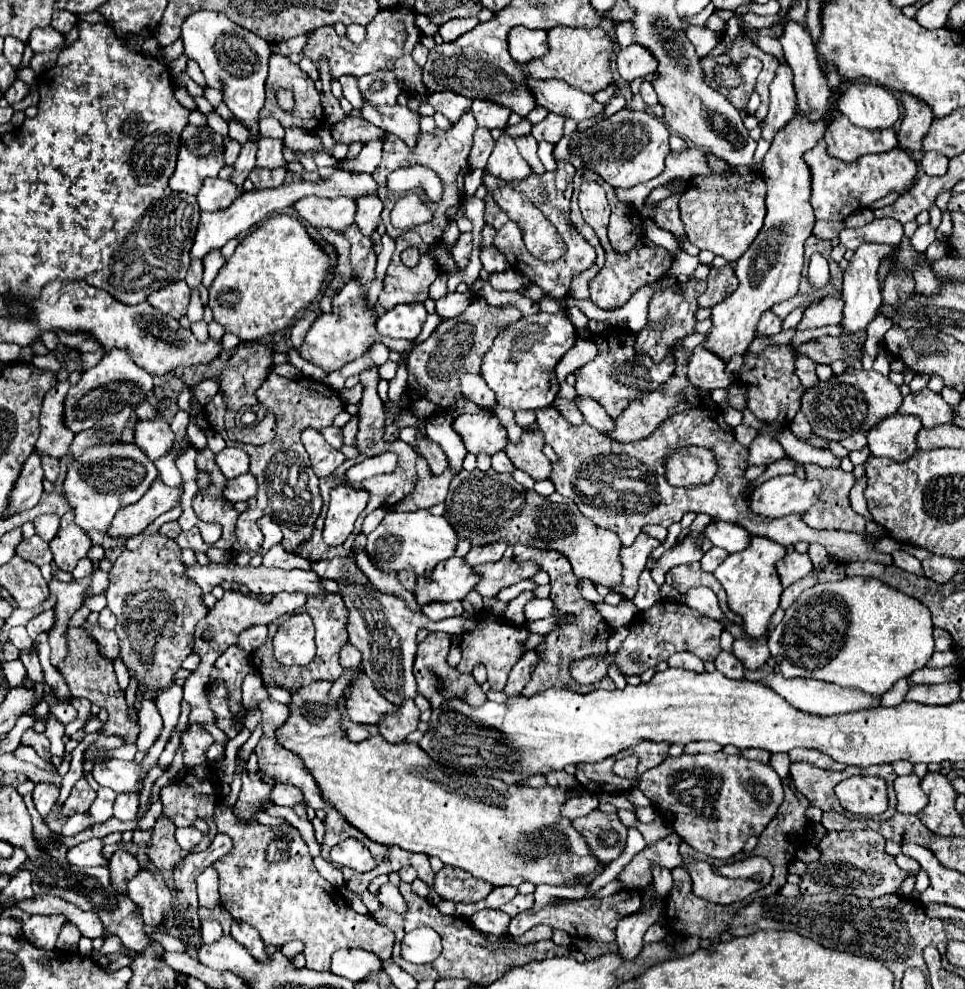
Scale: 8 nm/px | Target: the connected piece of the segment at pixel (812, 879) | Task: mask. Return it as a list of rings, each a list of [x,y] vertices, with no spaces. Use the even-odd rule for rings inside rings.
[[[832,830],[820,840],[818,850],[822,852],[820,860],[806,864],[806,870],[800,874],[800,894],[836,892],[854,894],[860,898],[882,898],[886,894],[896,894],[902,886],[904,876],[908,874],[896,866],[894,856],[886,854],[884,838],[874,830]]]

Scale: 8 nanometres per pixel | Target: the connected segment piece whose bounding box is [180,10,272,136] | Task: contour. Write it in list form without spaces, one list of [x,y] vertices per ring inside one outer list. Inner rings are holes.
[[[208,10],[194,12],[184,20],[180,40],[184,44],[186,58],[200,66],[208,86],[222,90],[226,106],[248,126],[254,136],[258,136],[258,112],[264,106],[264,82],[268,74],[268,56],[272,54],[270,44],[234,24],[226,14]]]

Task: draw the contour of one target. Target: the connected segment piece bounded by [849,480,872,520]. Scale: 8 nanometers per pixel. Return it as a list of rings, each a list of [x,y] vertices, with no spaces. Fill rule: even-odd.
[[[858,482],[854,488],[852,488],[852,492],[850,492],[849,500],[852,509],[860,514],[860,516],[864,516],[866,520],[872,520],[872,516],[870,516],[870,512],[868,512],[868,508],[866,508],[866,499],[864,494],[862,494],[862,490],[864,490],[864,484],[866,482]]]

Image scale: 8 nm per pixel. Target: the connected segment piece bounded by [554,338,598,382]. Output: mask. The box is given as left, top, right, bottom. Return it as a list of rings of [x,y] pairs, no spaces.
[[[578,338],[576,344],[574,344],[574,346],[560,358],[560,362],[556,364],[556,370],[554,370],[554,372],[556,372],[558,382],[564,382],[568,374],[572,374],[574,370],[578,370],[578,368],[584,366],[586,362],[590,362],[596,354],[598,354],[598,350],[596,350],[594,342]]]

